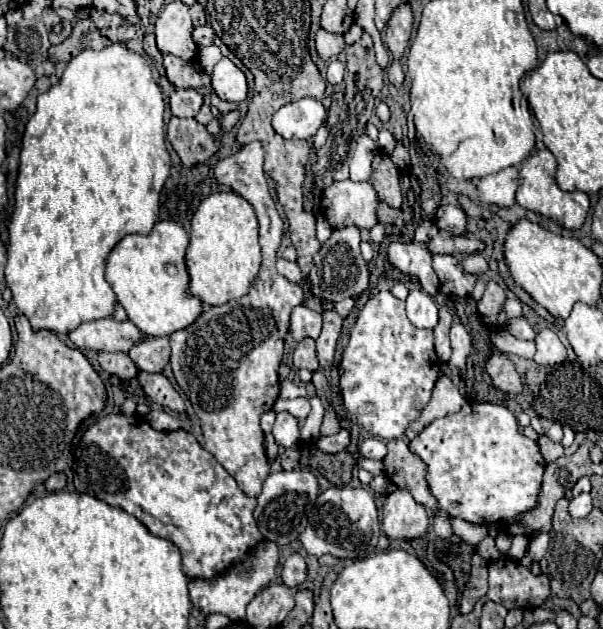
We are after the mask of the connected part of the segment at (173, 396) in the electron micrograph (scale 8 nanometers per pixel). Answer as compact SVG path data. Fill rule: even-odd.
M137 372L137 380L143 386L145 394L153 402L157 402L157 404L161 404L161 406L165 406L169 410L175 410L175 412L185 412L185 404L181 400L181 396L171 386L171 382L167 380L165 374L157 374L157 372L155 374L153 372Z

